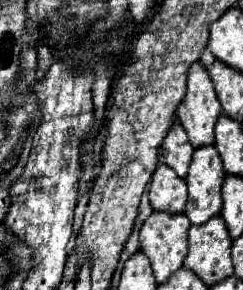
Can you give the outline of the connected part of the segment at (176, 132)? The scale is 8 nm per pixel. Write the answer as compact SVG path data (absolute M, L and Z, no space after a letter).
M173 122L171 130L163 138L161 144L161 162L169 164L181 178L185 178L191 156L193 156L193 146L179 122Z

